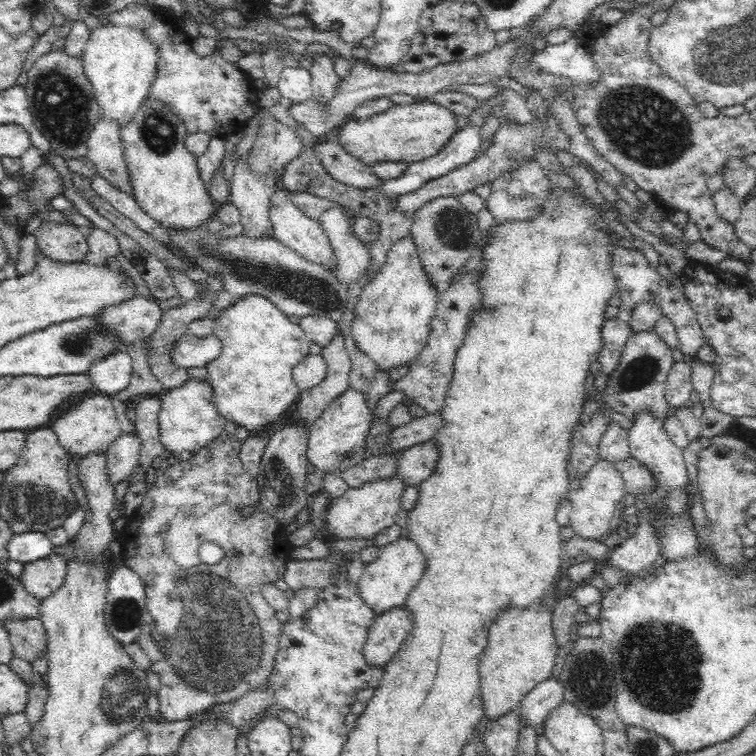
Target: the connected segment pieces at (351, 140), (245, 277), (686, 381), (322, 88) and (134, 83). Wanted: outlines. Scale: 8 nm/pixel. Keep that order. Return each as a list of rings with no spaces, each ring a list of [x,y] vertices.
[[[432,100],[393,105],[367,119],[346,121],[337,133],[343,150],[366,165],[388,162],[416,163],[436,156],[448,144],[458,125],[456,114]]]
[[[202,225],[196,229],[189,230],[166,230],[171,240],[194,258],[199,268],[202,268],[208,275],[218,275],[223,281],[224,291],[230,293],[235,299],[246,298],[250,294],[256,294],[272,301],[286,316],[294,314],[298,318],[302,318],[308,315],[320,315],[327,316],[336,322],[342,319],[342,314],[344,314],[344,310],[348,306],[349,295],[347,288],[340,284],[335,276],[330,274],[328,269],[301,257],[296,251],[284,246],[273,236],[268,238],[250,238],[240,234],[236,237],[219,241],[219,232],[216,232],[215,235],[207,235],[206,233],[209,233],[209,230]]]
[[[685,361],[675,362],[667,376],[665,399],[669,408],[680,409],[694,392],[691,381],[691,368]]]
[[[332,53],[319,54],[322,56],[309,69],[312,97],[318,100],[328,100],[332,98],[341,78],[333,67],[332,59],[336,55]]]
[[[109,22],[91,31],[80,57],[86,78],[92,85],[93,97],[101,108],[101,118],[109,118],[120,127],[128,124],[147,98],[155,79],[158,62],[156,45],[137,28]]]

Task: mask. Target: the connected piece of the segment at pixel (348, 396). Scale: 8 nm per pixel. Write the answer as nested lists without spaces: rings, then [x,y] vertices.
[[[347,388],[339,397],[328,403],[324,412],[309,428],[307,461],[316,469],[315,472],[339,473],[368,458],[365,440],[372,419],[365,396],[353,388]]]

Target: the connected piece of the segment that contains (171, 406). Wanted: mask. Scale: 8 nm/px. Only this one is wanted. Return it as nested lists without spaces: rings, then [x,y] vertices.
[[[188,379],[179,387],[159,396],[161,409],[158,415],[160,442],[163,450],[172,454],[198,452],[211,440],[222,435],[227,422],[216,410],[212,387],[205,380]]]

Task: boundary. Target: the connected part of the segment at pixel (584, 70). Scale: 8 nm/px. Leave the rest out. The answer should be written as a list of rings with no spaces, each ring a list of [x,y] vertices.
[[[570,36],[560,44],[548,45],[542,52],[534,52],[529,68],[560,75],[580,85],[591,85],[599,79],[588,48],[576,36]]]

